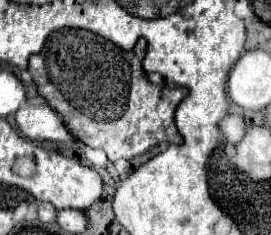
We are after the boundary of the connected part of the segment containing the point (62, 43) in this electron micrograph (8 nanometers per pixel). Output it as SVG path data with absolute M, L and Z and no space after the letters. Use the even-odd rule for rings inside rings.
M65 29L61 37L51 35L45 41L45 49L41 53L31 55L27 71L33 75L33 81L37 85L37 91L41 97L47 99L49 107L55 109L71 135L79 139L85 145L103 149L109 157L109 161L117 161L121 157L131 159L135 155L141 155L153 145L159 143L175 143L181 145L183 139L175 127L173 115L179 101L187 95L187 87L167 87L167 85L155 85L149 83L149 79L143 73L141 61L145 55L145 39L139 39L135 49L123 51L111 41L85 31L85 29Z

